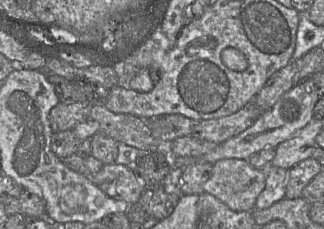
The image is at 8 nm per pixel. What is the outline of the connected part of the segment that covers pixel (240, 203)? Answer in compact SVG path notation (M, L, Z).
M221 159L212 165L212 175L203 185L203 192L215 196L233 211L252 212L266 184L266 170L254 168L248 160Z

